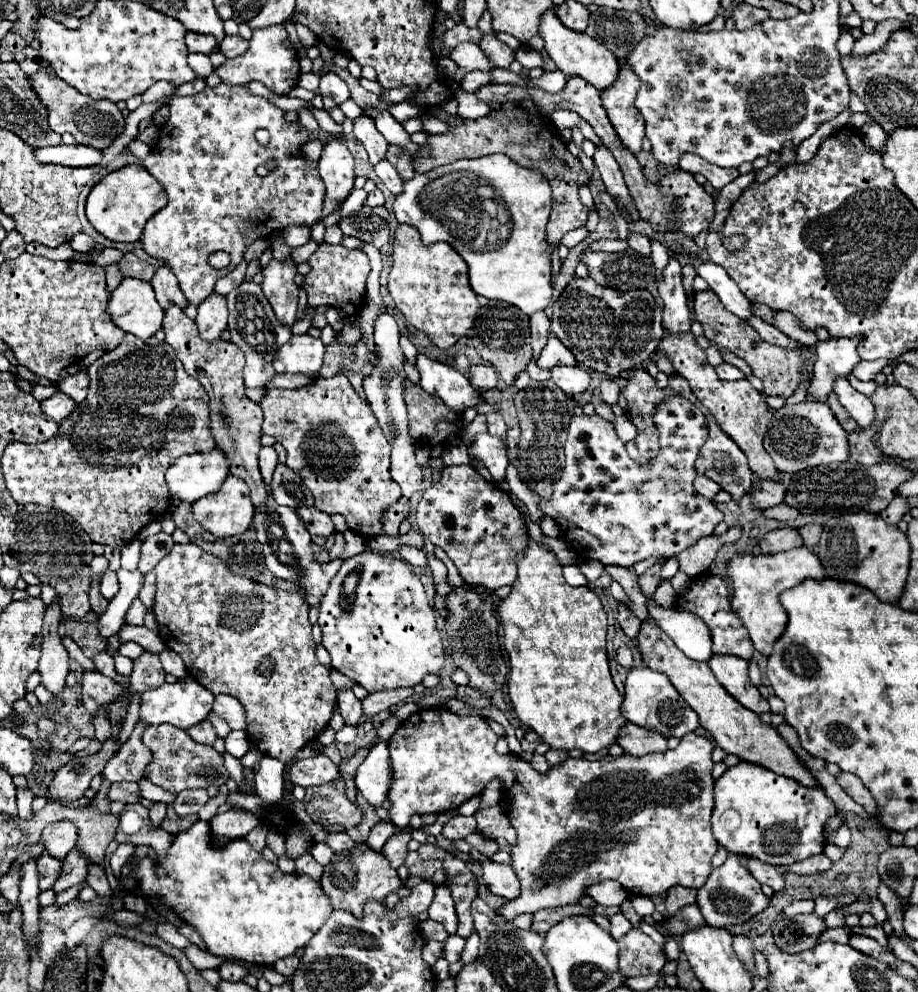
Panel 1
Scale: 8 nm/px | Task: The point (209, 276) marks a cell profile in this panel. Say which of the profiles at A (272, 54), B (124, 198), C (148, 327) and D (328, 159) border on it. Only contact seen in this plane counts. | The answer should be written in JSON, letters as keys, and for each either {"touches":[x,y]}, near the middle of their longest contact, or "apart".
{"A":{"touches":[233,84]},"B":{"touches":[164,190]},"C":"apart","D":{"touches":[324,186]}}

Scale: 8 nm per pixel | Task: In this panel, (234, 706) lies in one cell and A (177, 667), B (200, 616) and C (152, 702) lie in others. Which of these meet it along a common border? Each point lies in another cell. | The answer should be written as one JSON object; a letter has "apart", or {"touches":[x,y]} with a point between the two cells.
{"A":"apart","B":{"touches":[240,702]},"C":{"touches":[213,703]}}

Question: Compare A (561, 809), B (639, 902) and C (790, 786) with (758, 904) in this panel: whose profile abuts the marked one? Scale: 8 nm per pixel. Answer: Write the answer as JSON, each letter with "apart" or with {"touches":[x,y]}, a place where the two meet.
{"A":{"touches":[706,879]},"B":"apart","C":{"touches":[735,855]}}

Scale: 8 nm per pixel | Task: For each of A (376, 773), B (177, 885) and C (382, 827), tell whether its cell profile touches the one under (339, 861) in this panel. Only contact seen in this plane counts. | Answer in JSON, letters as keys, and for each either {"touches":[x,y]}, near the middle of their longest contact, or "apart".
{"A":"apart","B":{"touches":[327,895]},"C":{"touches":[372,847]}}

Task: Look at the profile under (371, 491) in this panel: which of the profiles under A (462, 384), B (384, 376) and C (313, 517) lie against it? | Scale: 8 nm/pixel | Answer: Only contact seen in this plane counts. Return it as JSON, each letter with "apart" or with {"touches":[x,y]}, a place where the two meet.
{"A":"apart","B":{"touches":[389,449]},"C":{"touches":[316,508]}}

